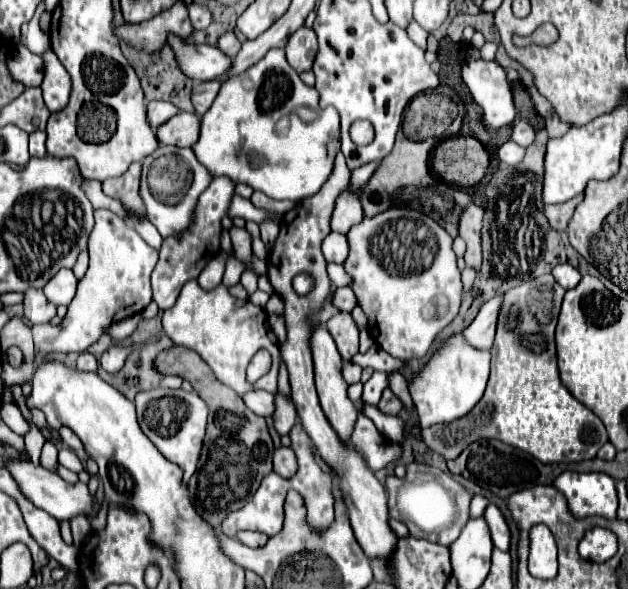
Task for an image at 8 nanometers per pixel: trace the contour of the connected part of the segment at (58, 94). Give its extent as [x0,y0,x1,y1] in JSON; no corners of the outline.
[40,51,70,111]

